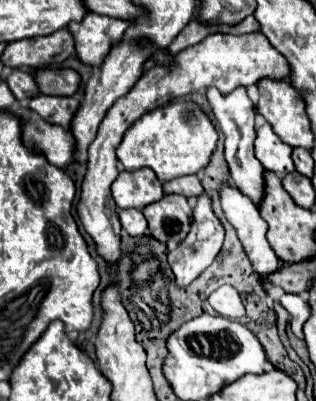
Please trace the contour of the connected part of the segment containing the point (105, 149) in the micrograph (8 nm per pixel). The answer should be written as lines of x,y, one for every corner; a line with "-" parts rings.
210,34
202,42
180,50
174,56
174,64
160,66
146,70
142,78
136,82
136,86
122,96
106,114
102,120
98,134
94,142
88,146
88,170
82,184
80,202
76,206
78,218
84,226
84,230
92,236
96,244
98,256
102,256
110,270
118,266
118,260
122,256
120,250
120,220
118,220
118,208
110,196
112,180
118,176
116,170
116,148
122,142
124,132
146,112
156,110
160,106
166,106
174,98
186,96
196,90
206,90
210,86
218,88
220,92
232,92
238,86
256,86
260,80
290,80
290,64
284,60
284,56
272,48
272,44
266,40
264,34

